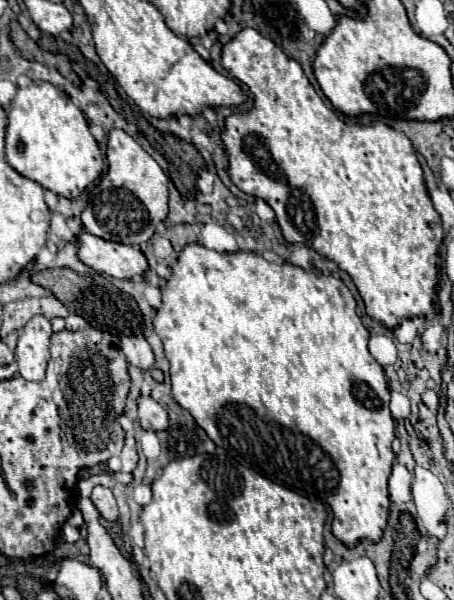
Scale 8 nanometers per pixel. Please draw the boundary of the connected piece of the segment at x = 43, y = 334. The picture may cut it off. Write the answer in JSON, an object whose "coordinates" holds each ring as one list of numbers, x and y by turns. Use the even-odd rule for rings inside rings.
{"coordinates":[[44,315,32,317,20,331,16,345,18,371,28,381,42,381,46,373,46,363,50,359,50,337,52,323]]}

